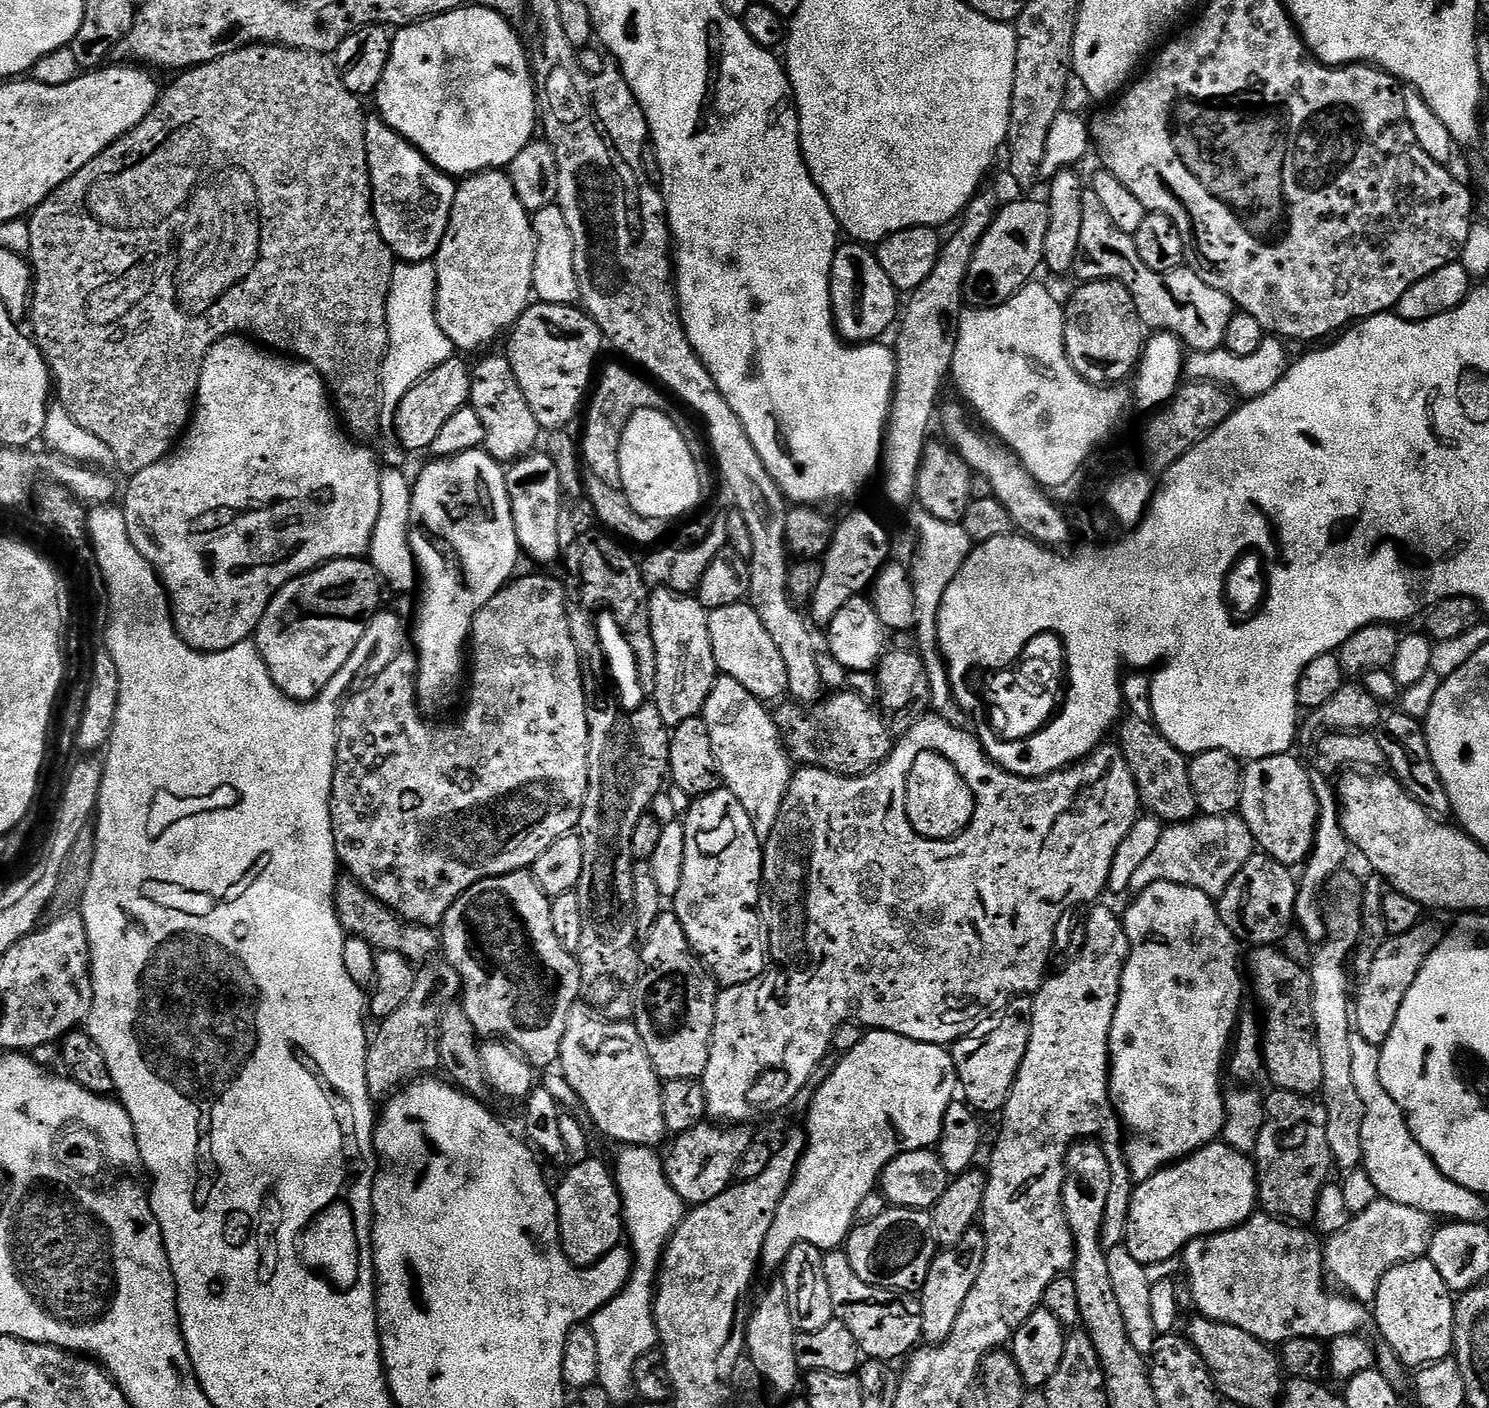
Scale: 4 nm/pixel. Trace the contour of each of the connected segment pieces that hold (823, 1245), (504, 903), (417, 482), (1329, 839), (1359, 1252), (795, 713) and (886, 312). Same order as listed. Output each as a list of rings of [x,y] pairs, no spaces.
[[[868,1030],[861,1035],[858,1046],[839,1059],[836,1069],[812,1096],[804,1153],[762,1246],[760,1263],[765,1269],[783,1269],[790,1250],[799,1244],[818,1246],[821,1250],[843,1249],[857,1223],[858,1206],[868,1194],[877,1191],[887,1164],[903,1152],[939,1145],[946,1110],[958,1096],[951,1051],[939,1044],[914,1042],[902,1038],[902,1034]]]
[[[531,871],[511,872],[505,876],[491,876],[466,890],[450,906],[438,935],[442,941],[442,952],[445,952],[447,963],[455,967],[460,975],[462,989],[462,1007],[466,1018],[470,1018],[472,1030],[480,1038],[495,1038],[503,1040],[505,1044],[512,1045],[521,1056],[525,1057],[533,1069],[548,1068],[557,1063],[560,1058],[560,1043],[566,1034],[566,1022],[570,1018],[572,1009],[577,1007],[581,999],[580,991],[580,961],[573,953],[568,952],[566,946],[558,940],[554,932],[554,918],[552,917],[552,900],[541,890],[538,882],[533,878]]]
[[[483,450],[475,452],[463,452],[457,456],[449,456],[447,458],[436,458],[431,461],[420,472],[420,477],[415,477],[412,485],[412,520],[414,523],[410,528],[410,543],[412,546],[412,555],[416,557],[419,575],[422,577],[422,588],[424,584],[424,601],[419,601],[418,611],[415,613],[416,620],[416,645],[414,651],[418,661],[417,669],[417,687],[416,699],[420,702],[420,707],[425,713],[436,712],[440,708],[440,695],[448,692],[460,680],[460,675],[466,672],[466,645],[469,643],[472,635],[472,623],[476,615],[479,614],[491,600],[495,598],[517,575],[516,567],[522,561],[522,549],[518,542],[518,534],[514,526],[514,514],[512,513],[512,503],[510,502],[510,494],[506,486],[506,478],[504,477],[505,469],[500,461],[489,456]]]
[[[1315,767],[1309,769],[1310,782],[1314,787],[1315,798],[1320,806],[1319,821],[1316,824],[1315,846],[1308,857],[1304,869],[1304,876],[1301,875],[1295,898],[1295,914],[1298,928],[1303,931],[1306,939],[1311,944],[1319,944],[1326,937],[1326,920],[1323,908],[1320,908],[1320,894],[1324,887],[1332,879],[1333,875],[1341,871],[1347,864],[1349,854],[1352,854],[1352,847],[1341,828],[1339,795],[1331,779]]]
[[[1379,1198],[1360,1213],[1337,1236],[1327,1237],[1323,1245],[1324,1270],[1329,1281],[1337,1280],[1347,1295],[1368,1306],[1375,1301],[1382,1278],[1404,1260],[1414,1260],[1427,1253],[1432,1233],[1433,1217],[1422,1210],[1399,1205],[1398,1202]]]
[[[836,692],[827,696],[811,707],[787,702],[775,709],[774,719],[784,748],[797,765],[824,768],[838,776],[864,776],[892,752],[893,737],[888,737],[888,728],[880,721],[881,713],[858,693]]]
[[[848,242],[836,249],[831,264],[831,304],[833,320],[841,339],[851,344],[873,343],[892,325],[900,312],[899,293],[882,269],[875,253],[863,243]]]

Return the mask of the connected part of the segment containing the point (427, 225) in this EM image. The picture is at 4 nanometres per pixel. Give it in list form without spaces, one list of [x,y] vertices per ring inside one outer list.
[[[379,118],[369,119],[366,123],[366,158],[372,183],[372,213],[393,257],[405,264],[432,260],[442,246],[442,238],[450,222],[458,187],[457,181],[447,172],[435,168],[409,140],[399,136],[387,122]]]

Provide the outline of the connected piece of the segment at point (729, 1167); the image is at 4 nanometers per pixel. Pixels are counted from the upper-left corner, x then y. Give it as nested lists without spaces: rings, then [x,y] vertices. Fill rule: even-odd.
[[[705,1122],[694,1130],[679,1133],[673,1139],[676,1141],[673,1142],[668,1157],[663,1157],[663,1168],[670,1186],[685,1205],[705,1204],[710,1202],[710,1198],[718,1198],[718,1194],[732,1187],[736,1180],[738,1158],[742,1158],[742,1154],[746,1154],[754,1142],[754,1136],[748,1131],[744,1126],[717,1126]]]

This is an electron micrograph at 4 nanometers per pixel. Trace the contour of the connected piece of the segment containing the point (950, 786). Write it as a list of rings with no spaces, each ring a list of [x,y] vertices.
[[[923,751],[907,776],[906,814],[915,832],[927,840],[952,840],[968,828],[973,820],[976,800],[953,764],[937,752]]]

